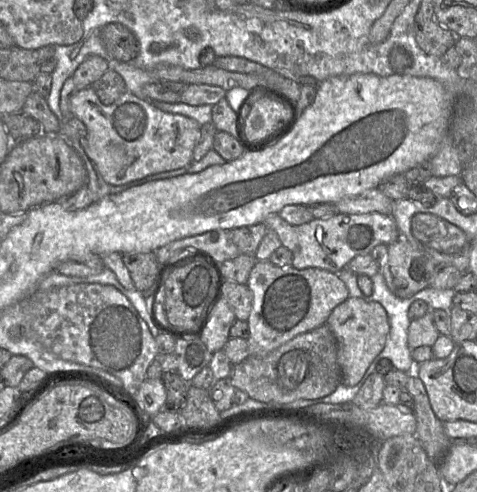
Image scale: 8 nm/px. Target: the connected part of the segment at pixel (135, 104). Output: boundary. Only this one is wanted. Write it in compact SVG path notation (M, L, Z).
M92 86L84 88L72 97L71 112L86 126L86 153L111 186L181 167L189 169L200 139L201 125L196 120L164 112L152 101L140 99L129 91L111 105L104 105Z

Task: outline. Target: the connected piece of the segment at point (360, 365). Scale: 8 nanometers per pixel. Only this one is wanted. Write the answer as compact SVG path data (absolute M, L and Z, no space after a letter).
M349 297L332 310L325 324L337 341L337 360L342 371L342 383L355 386L385 346L390 330L387 313L378 302Z

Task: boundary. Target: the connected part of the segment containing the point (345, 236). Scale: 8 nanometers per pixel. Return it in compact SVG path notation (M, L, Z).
M378 212L364 214L335 214L313 219L301 225L291 225L278 214L270 214L263 222L279 237L282 246L292 253L296 269L320 268L337 273L358 255L365 255L379 244L390 245L399 238L399 230L390 215Z

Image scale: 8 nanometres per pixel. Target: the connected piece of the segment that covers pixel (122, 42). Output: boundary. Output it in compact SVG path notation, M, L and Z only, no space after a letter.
M109 23L100 30L100 37L113 63L133 61L140 50L136 36L124 25Z

